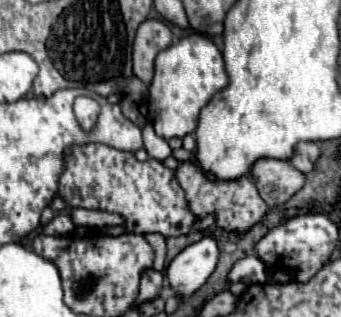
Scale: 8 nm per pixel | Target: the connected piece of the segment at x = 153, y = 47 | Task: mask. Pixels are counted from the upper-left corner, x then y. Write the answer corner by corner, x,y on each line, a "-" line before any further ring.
147,19
138,28
134,38
134,74
142,82
150,82
154,76
154,58
158,52
168,48
172,42
172,31
169,24
161,19

